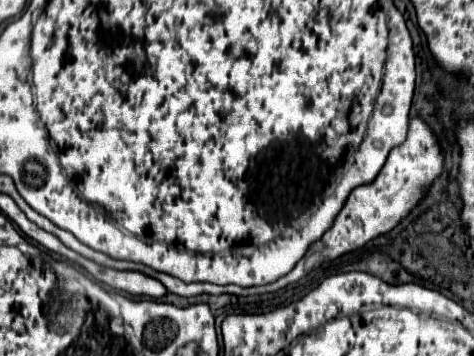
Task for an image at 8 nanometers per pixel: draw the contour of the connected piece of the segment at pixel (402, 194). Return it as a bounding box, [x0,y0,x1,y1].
[38,117,444,297]

